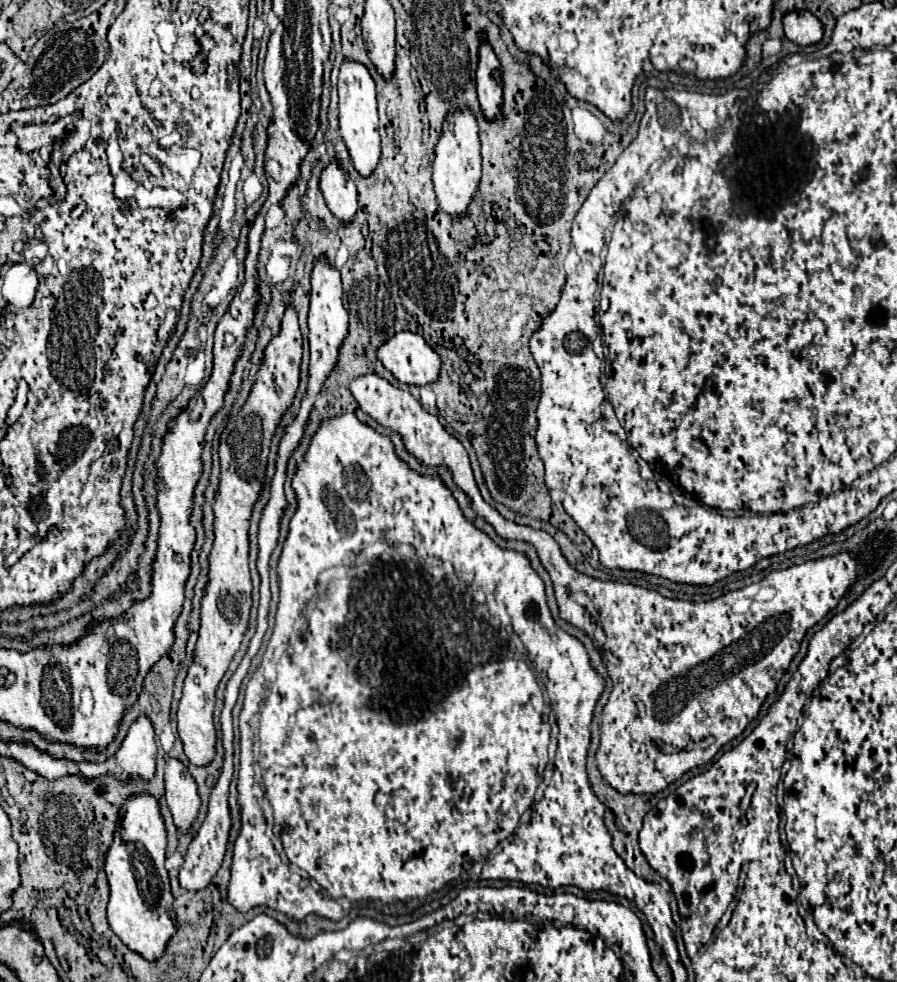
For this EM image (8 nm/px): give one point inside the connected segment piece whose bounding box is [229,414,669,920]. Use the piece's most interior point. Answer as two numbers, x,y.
375,797

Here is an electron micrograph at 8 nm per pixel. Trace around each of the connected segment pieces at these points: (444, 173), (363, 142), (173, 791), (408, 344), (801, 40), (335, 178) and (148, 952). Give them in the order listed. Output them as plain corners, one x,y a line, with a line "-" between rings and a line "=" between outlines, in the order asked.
469,110
453,112
443,124
443,134
435,148
433,162
433,186
439,208
449,216
465,216
471,200
477,194
481,180
481,156
479,156
479,136
477,122
=
347,60
339,72
339,126
341,138
349,150
349,158
355,170
367,178
379,164
381,144
377,132
377,98
375,98
375,82
363,64
=
169,758
165,768
165,798
173,814
173,822
181,834
187,834
193,820
199,814
201,798
197,794
197,784
189,774
187,766
179,760
=
395,334
379,348
377,358
403,384
425,386
439,380
441,356
419,334
=
795,10
785,14
783,28
787,40
799,44
799,46
811,46
817,44
823,38
823,24
817,16
813,16
807,10
=
331,162
321,174
321,192
325,196
327,208
337,218
339,224
351,224
357,212
357,188
349,182
347,172
339,162
=
149,794
131,796
119,814
119,832
107,852
105,872
111,886
107,918
119,940
145,960
157,960
177,932
173,914
173,894
165,870
167,834
159,814
157,800

